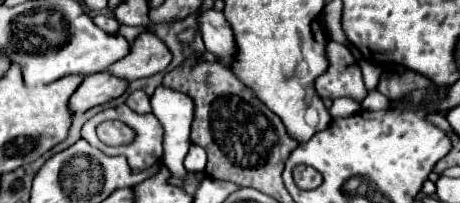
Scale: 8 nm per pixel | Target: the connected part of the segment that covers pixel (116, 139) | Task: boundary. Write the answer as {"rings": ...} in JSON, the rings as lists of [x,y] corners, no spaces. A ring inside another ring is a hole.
{"rings":[[[118,120],[102,122],[98,126],[98,136],[108,146],[122,146],[134,140],[134,132],[128,126],[124,126],[124,122],[118,122]]]}

